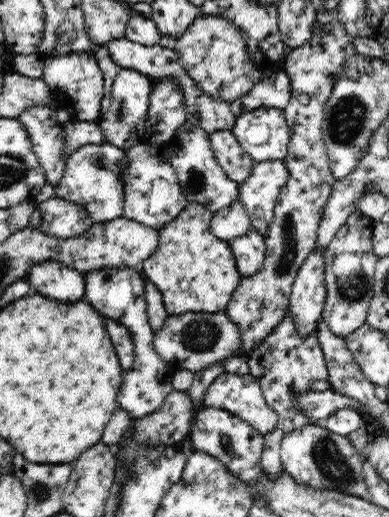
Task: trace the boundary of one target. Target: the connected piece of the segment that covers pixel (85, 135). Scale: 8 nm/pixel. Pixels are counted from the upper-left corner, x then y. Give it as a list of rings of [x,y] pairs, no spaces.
[[[71,118],[64,123],[64,137],[66,159],[83,146],[106,143],[106,138],[97,121],[79,121]]]

